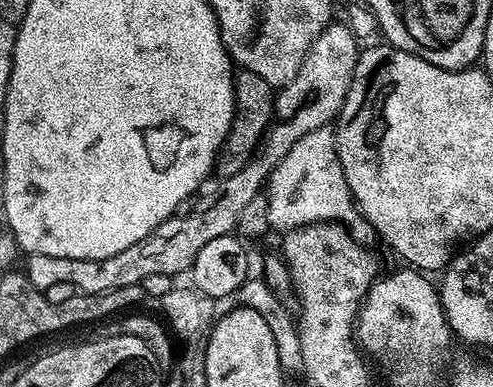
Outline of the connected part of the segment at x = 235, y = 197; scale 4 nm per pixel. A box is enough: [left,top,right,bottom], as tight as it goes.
[22,21,357,295]

